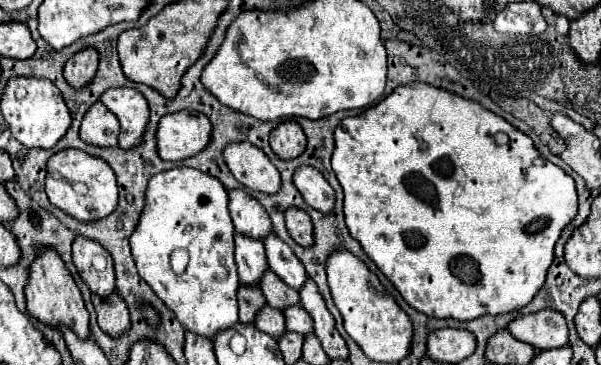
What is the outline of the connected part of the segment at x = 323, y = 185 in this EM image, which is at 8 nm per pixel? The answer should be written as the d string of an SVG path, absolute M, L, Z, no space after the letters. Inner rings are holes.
M299 166L293 174L293 184L311 208L319 212L329 212L333 208L335 192L323 174L313 166Z

